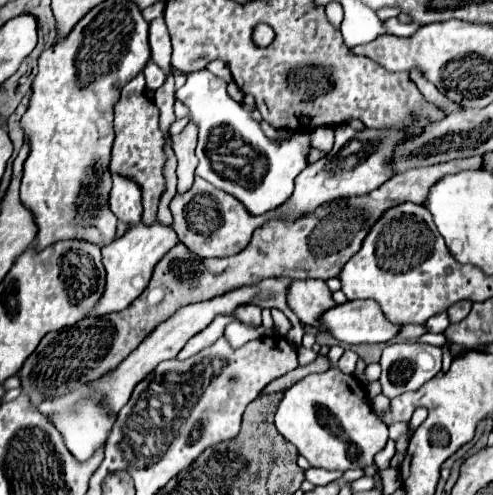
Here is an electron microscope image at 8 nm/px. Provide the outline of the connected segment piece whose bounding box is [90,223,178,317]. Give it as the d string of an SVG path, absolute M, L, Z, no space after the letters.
M138 223L138 225L130 227L120 239L102 247L102 265L106 269L106 287L104 287L102 299L98 301L98 307L94 307L94 311L90 311L90 317L102 317L106 313L126 309L148 287L154 265L176 243L178 243L178 237L172 227L164 227L160 223L154 223L148 227L148 225Z

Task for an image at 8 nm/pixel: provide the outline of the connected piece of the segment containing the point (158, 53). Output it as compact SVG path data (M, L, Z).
M154 19L150 23L150 49L152 49L152 61L160 65L162 69L170 71L170 37L164 25L164 19Z

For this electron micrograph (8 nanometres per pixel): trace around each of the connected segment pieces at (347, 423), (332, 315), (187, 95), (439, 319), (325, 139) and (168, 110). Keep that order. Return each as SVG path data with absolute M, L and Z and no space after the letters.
M338 369L314 373L292 385L276 411L276 429L296 445L302 457L322 469L358 469L374 463L374 455L388 441L388 427L376 417L364 385Z
M348 301L338 305L322 315L322 323L330 333L344 343L388 343L392 341L402 325L390 323L378 303L366 301Z
M206 69L190 73L186 85L180 87L175 95L190 109L190 119L200 131L196 147L196 157L200 161L196 167L198 177L234 195L250 215L278 209L292 195L296 175L308 163L310 131L294 133L290 141L268 139L258 121L252 119L250 111L228 97L226 83Z
M447 312L437 314L425 323L428 332L443 333L446 328L450 325Z
M317 127L311 137L311 146L328 154L334 144L334 129L332 127Z
M168 75L166 83L154 91L154 105L160 109L160 127L162 131L168 133L170 129L170 123L176 119L174 115L174 77Z

